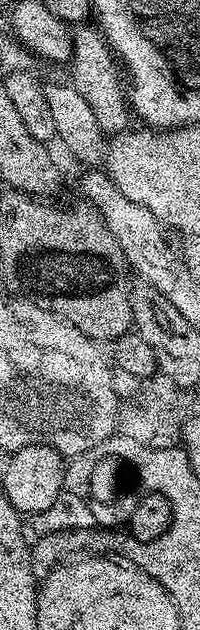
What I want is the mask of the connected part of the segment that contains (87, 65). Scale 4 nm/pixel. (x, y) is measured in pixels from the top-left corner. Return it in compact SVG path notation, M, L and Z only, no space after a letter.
M79 25L72 30L73 56L69 63L71 84L89 103L103 133L115 137L128 130L131 125L128 94L124 84L121 85L119 81L121 71L112 48L95 27L85 26Z

